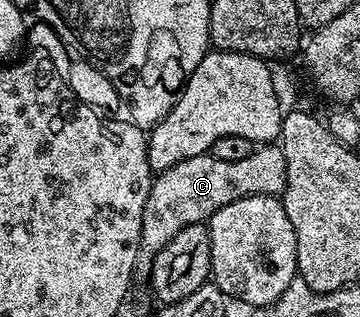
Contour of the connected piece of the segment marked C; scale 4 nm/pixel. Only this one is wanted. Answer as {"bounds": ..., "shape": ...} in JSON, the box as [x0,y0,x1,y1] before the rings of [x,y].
{"bounds":[134,142,286,281],"shape":[[[269,142],[253,147],[248,157],[238,162],[223,160],[205,154],[186,158],[178,166],[170,166],[153,179],[146,206],[142,210],[142,238],[134,273],[137,281],[151,281],[152,263],[156,255],[182,230],[191,224],[202,224],[209,220],[222,206],[238,202],[247,196],[279,197],[286,186],[286,158],[279,143]]]}

